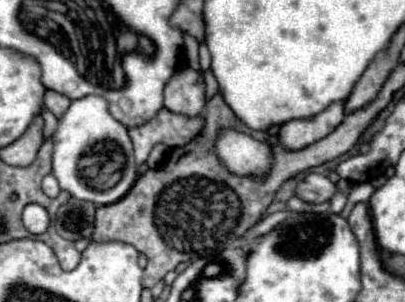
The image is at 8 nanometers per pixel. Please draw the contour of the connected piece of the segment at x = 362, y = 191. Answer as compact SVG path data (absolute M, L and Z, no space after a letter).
M364 182L364 184L356 184L354 188L352 188L352 192L348 194L348 204L346 204L346 208L342 210L342 218L348 218L350 216L350 210L352 210L352 206L354 204L358 204L358 202L368 202L370 200L370 194L374 194L374 186L372 184L368 184L368 182Z

